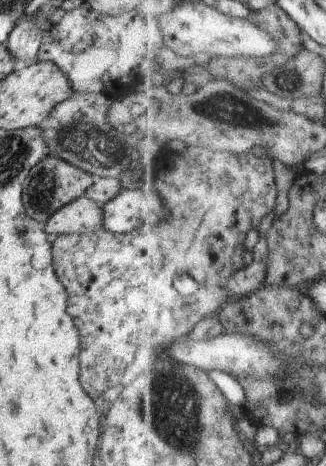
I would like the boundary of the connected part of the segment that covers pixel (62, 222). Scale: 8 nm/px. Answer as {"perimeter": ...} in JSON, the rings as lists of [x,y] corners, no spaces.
{"perimeter":[[[82,194],[78,199],[67,203],[55,211],[44,223],[46,234],[87,234],[102,227],[101,206]]]}

